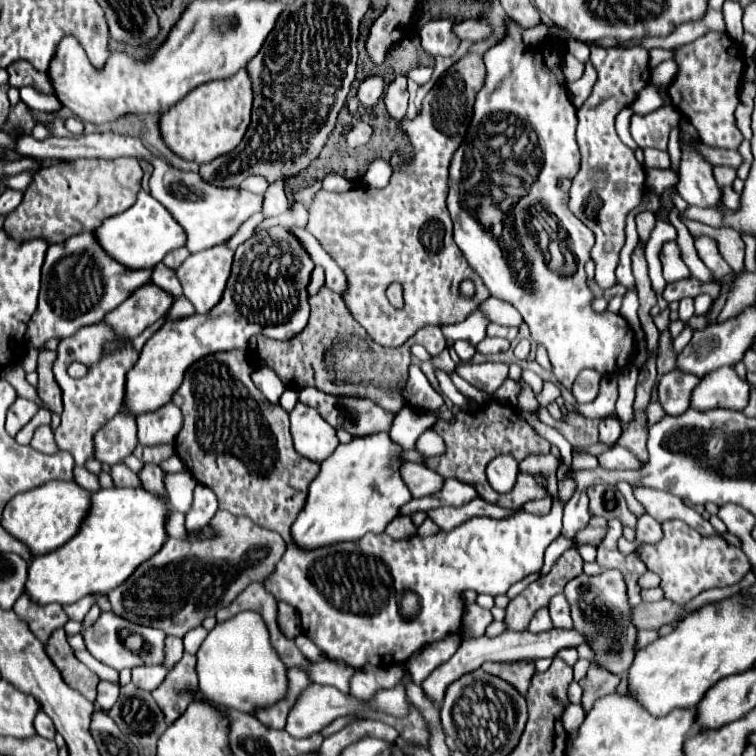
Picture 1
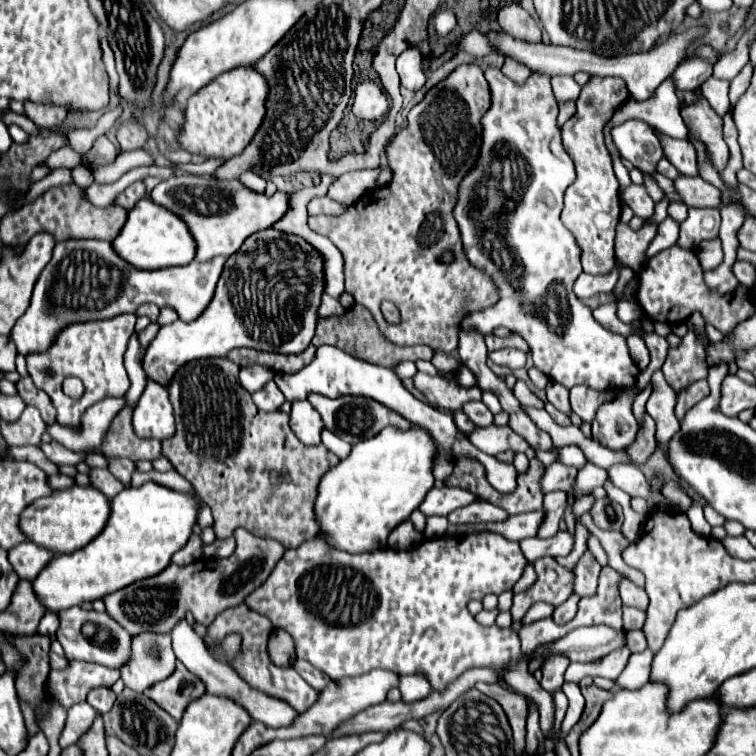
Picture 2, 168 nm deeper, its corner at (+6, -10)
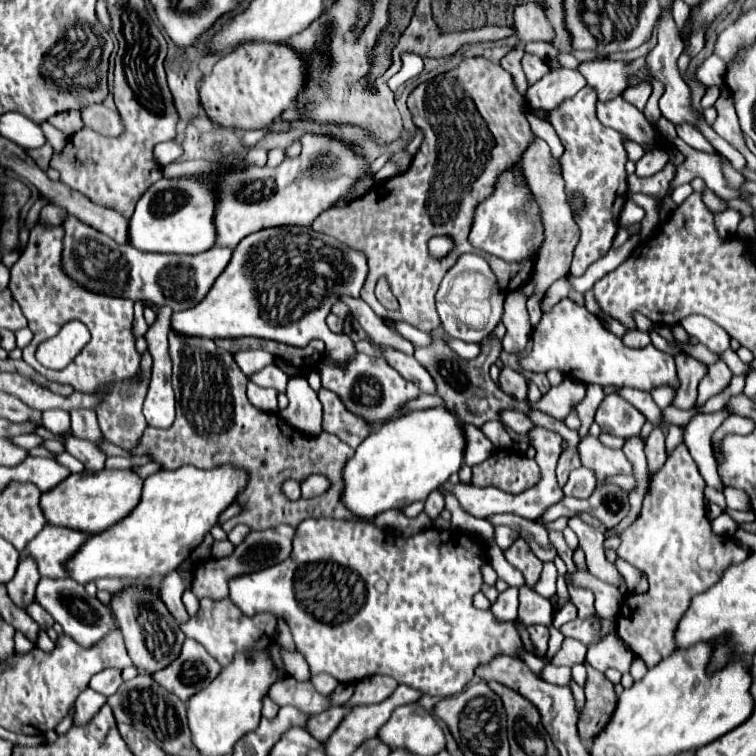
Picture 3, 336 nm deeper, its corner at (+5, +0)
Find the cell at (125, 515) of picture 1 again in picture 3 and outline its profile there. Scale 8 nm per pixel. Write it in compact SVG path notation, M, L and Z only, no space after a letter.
M181 466L181 468L177 468L177 470L159 470L159 472L151 474L151 476L147 476L147 478L143 480L141 500L139 500L139 504L129 512L129 516L125 516L123 520L119 520L117 524L113 524L113 526L107 528L107 530L89 536L89 538L81 544L81 548L63 564L65 570L67 570L67 574L69 574L69 578L71 578L71 580L77 580L79 584L87 584L87 582L93 582L93 580L99 580L99 578L129 578L129 580L135 580L135 578L151 578L151 576L153 576L153 578L163 578L165 574L173 572L173 570L179 566L179 562L185 560L185 558L203 542L205 532L209 532L209 530L217 524L219 512L223 512L227 506L233 504L235 496L237 496L239 490L245 486L245 482L247 482L247 474L245 474L243 470L235 470L235 468L231 468L231 466L219 466L219 468L213 468L213 470L199 470L199 468L195 468L195 466Z

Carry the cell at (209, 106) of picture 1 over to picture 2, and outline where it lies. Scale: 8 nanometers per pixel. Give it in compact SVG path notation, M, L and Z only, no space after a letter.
M238 66L214 78L208 86L198 90L186 106L186 122L180 132L180 144L200 156L232 158L244 150L254 138L266 116L268 84L254 66Z

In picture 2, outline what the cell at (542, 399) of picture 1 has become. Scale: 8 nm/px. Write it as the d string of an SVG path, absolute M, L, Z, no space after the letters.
M516 380L512 392L514 392L514 396L518 398L520 404L524 404L524 406L534 406L534 408L544 408L544 402L542 402L522 380Z

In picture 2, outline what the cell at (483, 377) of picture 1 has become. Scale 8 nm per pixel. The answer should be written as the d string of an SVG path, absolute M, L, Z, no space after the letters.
M424 372L414 374L414 386L426 396L428 404L438 410L462 410L462 406L470 400L480 400L482 390L480 388L462 388L452 382L446 382L440 376L430 376Z

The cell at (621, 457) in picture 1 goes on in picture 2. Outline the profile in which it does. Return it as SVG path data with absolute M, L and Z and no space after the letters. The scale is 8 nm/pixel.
M586 464L580 472L578 472L578 476L576 476L576 480L574 480L574 484L572 484L572 492L568 494L572 500L578 500L578 498L582 498L582 496L588 496L588 494L592 494L592 490L594 488L598 488L598 486L602 486L604 484L604 470L602 468L598 468L598 466L594 466L594 464Z

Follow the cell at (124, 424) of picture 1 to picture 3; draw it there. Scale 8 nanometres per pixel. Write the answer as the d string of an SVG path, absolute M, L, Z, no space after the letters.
M135 302L135 320L133 320L133 336L135 338L141 338L145 332L147 332L147 322L143 318L143 304L141 302Z

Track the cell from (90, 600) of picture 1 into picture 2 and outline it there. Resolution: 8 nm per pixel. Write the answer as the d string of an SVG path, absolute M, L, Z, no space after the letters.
M46 610L46 614L42 616L42 620L40 620L40 624L38 624L38 632L40 634L46 634L46 636L52 636L56 630L58 630L58 618L56 618L56 614L54 612L50 612L50 610Z

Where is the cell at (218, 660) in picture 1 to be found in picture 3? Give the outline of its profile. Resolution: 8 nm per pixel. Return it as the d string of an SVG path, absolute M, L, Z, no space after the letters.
M191 590L185 591L183 594L183 604L185 604L186 611L191 617L197 614L200 607L198 598Z

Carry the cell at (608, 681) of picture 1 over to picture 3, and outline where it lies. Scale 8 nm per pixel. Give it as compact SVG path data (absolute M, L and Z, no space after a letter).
M587 666L585 706L577 722L577 730L585 746L589 746L591 738L603 730L615 704L617 704L617 694L613 690L613 684L605 678L603 672L597 672L591 666Z

